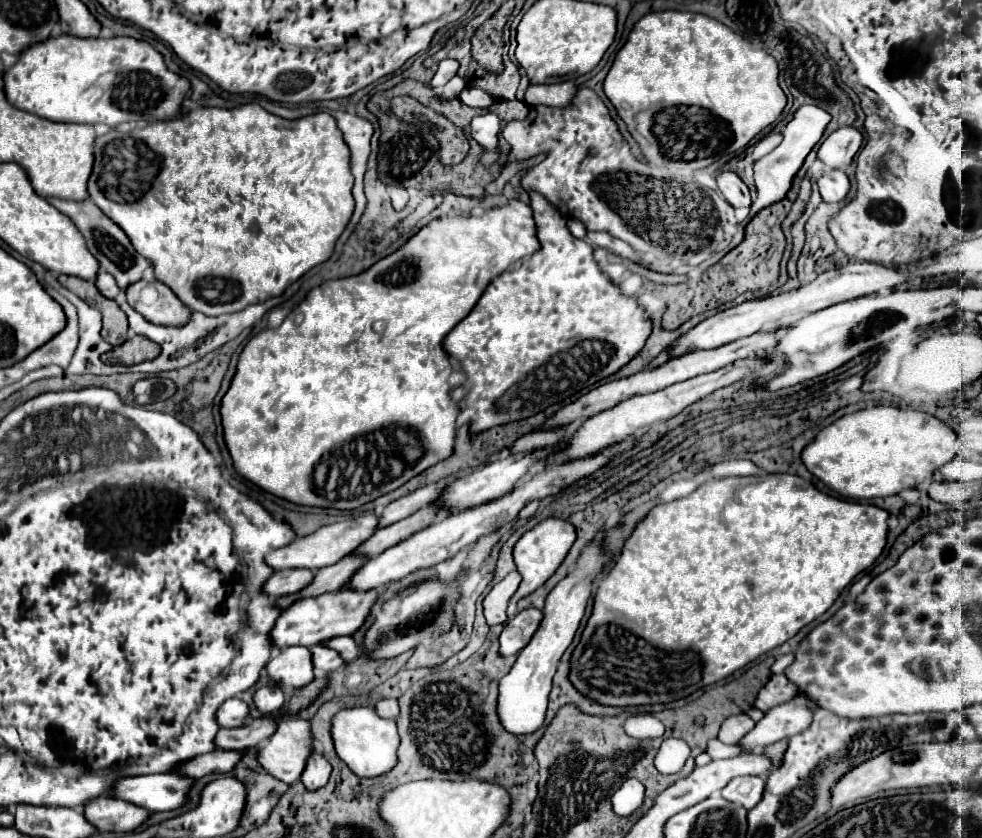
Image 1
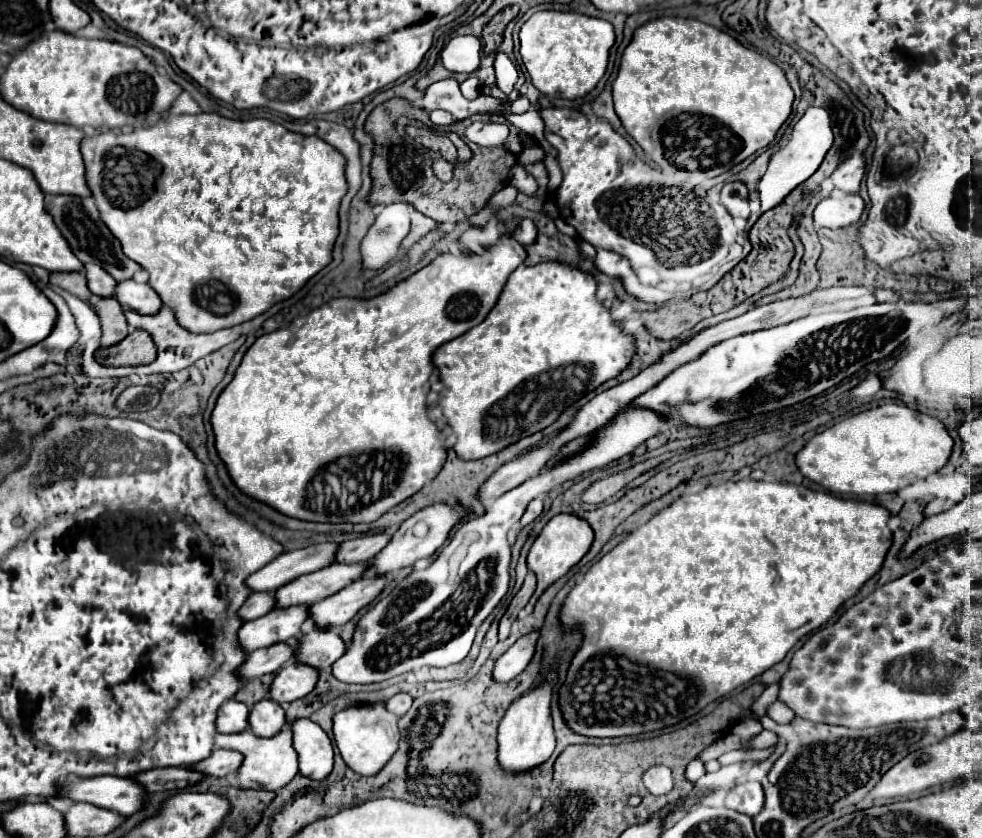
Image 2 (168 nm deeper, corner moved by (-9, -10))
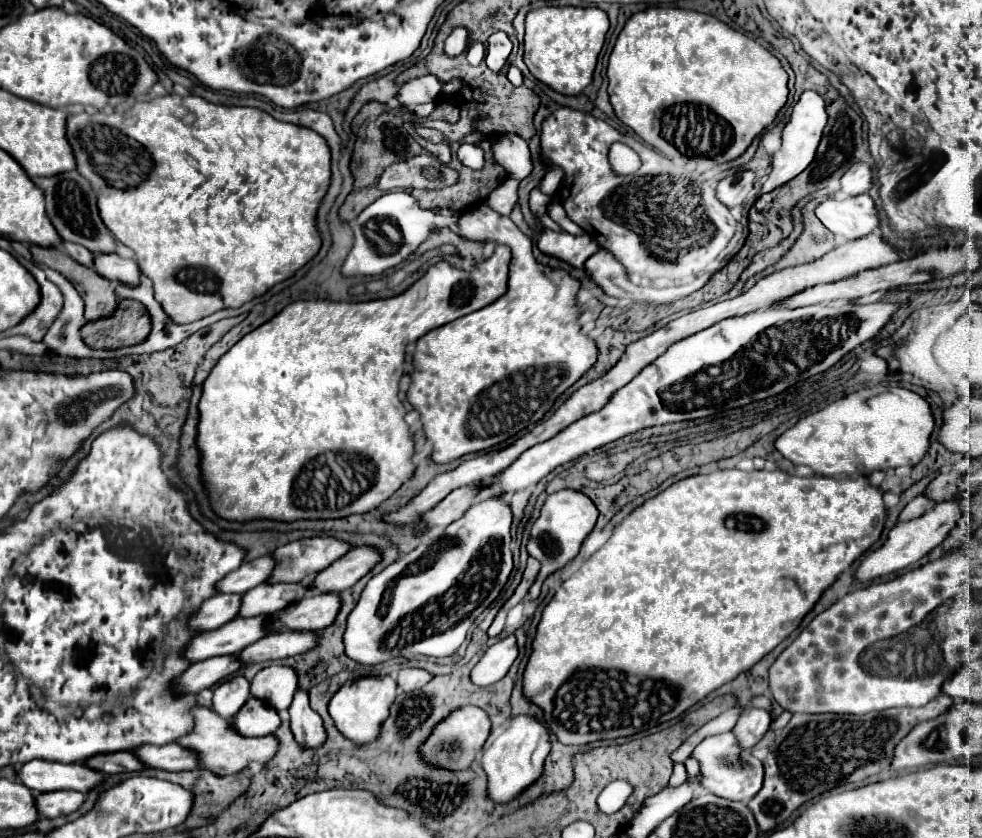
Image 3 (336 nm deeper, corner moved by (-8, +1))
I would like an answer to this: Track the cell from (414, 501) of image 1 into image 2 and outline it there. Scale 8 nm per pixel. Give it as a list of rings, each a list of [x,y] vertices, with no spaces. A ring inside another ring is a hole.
[[[381,532],[373,536],[361,536],[355,540],[347,540],[341,544],[341,550],[337,554],[337,562],[363,562],[363,560],[373,560],[387,544],[389,544],[391,534]]]

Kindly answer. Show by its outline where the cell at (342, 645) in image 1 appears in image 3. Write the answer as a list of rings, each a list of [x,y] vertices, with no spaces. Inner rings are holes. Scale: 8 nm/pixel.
[[[282,631],[258,639],[250,647],[242,649],[236,657],[244,665],[252,665],[268,659],[284,659],[284,657],[300,655],[312,649],[316,643],[318,643],[318,633],[314,631]]]

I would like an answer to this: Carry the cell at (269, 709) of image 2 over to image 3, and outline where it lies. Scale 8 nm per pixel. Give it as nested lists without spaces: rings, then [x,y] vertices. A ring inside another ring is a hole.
[[[248,697],[244,707],[230,721],[232,721],[232,729],[244,737],[272,735],[280,725],[278,713],[256,697]]]

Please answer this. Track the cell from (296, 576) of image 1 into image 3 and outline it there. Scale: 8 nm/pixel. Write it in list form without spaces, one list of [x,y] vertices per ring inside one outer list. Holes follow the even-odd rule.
[[[218,593],[206,599],[200,609],[196,609],[196,613],[192,613],[188,619],[190,631],[206,633],[232,621],[240,611],[240,599],[242,597],[234,593]]]

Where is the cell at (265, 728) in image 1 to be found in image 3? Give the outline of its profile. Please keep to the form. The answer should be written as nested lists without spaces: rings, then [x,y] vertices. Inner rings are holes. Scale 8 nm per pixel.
[[[168,743],[164,747],[136,747],[132,751],[136,759],[140,759],[144,765],[152,769],[164,769],[164,771],[188,771],[198,769],[196,755],[190,749],[184,749],[176,743]]]

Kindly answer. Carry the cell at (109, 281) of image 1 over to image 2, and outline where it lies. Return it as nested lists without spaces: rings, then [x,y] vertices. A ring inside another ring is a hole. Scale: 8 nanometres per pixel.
[[[85,264],[85,276],[87,276],[87,284],[89,284],[89,290],[97,296],[105,296],[105,298],[111,298],[115,296],[115,286],[117,282],[105,274],[105,270],[101,270],[99,266],[91,266],[91,264]]]

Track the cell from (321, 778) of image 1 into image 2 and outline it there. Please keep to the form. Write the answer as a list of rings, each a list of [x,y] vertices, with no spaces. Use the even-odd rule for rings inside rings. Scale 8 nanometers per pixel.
[[[295,720],[293,748],[299,754],[299,772],[313,780],[325,780],[333,770],[333,748],[327,734],[311,720]]]

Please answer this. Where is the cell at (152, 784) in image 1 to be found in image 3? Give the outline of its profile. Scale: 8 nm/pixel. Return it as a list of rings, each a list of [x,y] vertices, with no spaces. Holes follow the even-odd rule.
[[[34,759],[32,763],[24,763],[16,771],[18,781],[24,783],[34,793],[58,791],[58,789],[74,789],[80,793],[88,793],[94,785],[98,785],[104,775],[100,771],[88,769],[84,763],[52,763],[44,759]]]

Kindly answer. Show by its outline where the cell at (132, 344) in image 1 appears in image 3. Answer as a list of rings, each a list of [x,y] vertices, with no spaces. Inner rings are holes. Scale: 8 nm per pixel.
[[[120,299],[112,315],[88,321],[82,327],[86,345],[94,349],[118,349],[142,343],[150,333],[150,315],[146,307],[134,299]]]

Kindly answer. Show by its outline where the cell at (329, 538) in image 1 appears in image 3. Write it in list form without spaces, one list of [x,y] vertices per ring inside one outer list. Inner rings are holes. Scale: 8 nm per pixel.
[[[270,555],[258,557],[250,563],[242,563],[236,571],[228,573],[224,579],[220,579],[220,583],[216,583],[216,591],[244,595],[252,587],[264,583],[270,577],[272,567],[274,567],[274,561]]]

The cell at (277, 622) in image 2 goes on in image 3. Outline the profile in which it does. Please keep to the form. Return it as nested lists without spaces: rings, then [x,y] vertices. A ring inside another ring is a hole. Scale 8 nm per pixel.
[[[252,617],[252,619],[232,619],[226,625],[218,627],[216,631],[194,635],[188,641],[182,655],[190,663],[198,663],[210,657],[220,655],[236,655],[244,647],[252,645],[260,637],[266,635],[266,617]]]

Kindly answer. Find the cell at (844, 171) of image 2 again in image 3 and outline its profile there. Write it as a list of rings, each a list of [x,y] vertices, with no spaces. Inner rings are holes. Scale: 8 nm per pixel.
[[[854,163],[842,177],[842,191],[846,195],[868,193],[874,185],[874,173],[868,163]]]

